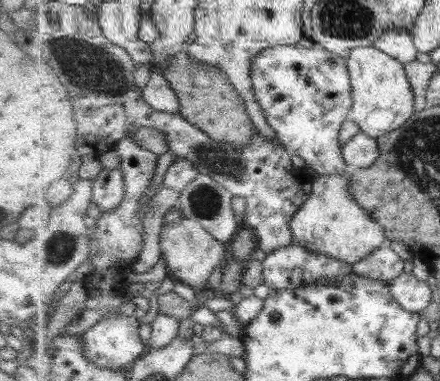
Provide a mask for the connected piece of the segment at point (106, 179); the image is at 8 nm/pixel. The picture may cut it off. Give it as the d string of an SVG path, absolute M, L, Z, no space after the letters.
M103 167L93 178L93 200L101 213L115 210L125 199L125 180L121 169Z

